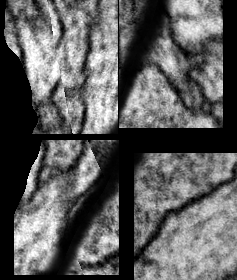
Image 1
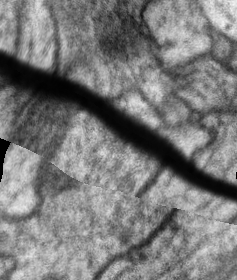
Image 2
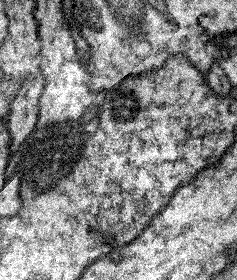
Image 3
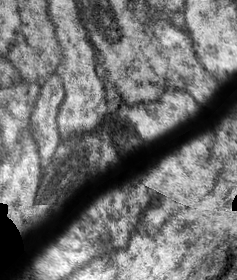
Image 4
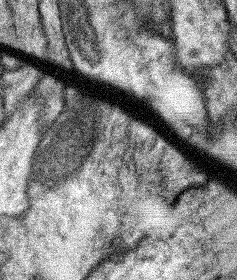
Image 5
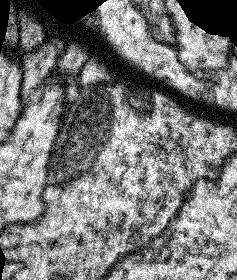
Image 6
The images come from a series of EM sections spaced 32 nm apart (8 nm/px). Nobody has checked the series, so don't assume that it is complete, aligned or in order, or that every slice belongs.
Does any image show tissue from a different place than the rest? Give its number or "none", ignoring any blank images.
none

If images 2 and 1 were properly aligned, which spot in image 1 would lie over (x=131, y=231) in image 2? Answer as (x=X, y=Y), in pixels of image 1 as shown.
(x=100, y=242)

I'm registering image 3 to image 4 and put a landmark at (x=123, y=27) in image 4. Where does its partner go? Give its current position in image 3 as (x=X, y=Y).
(x=106, y=18)

